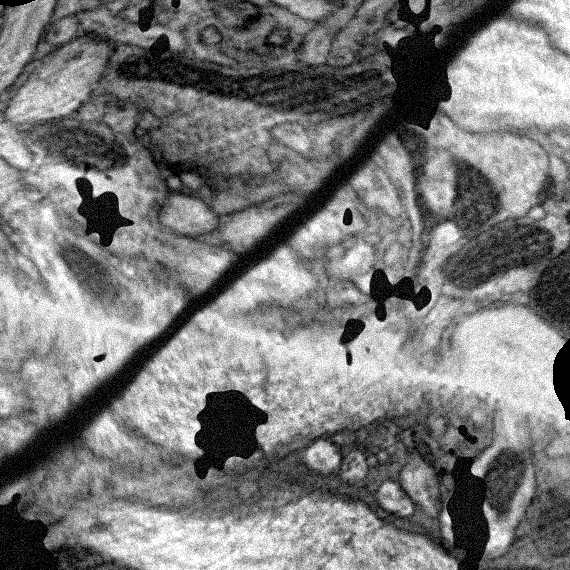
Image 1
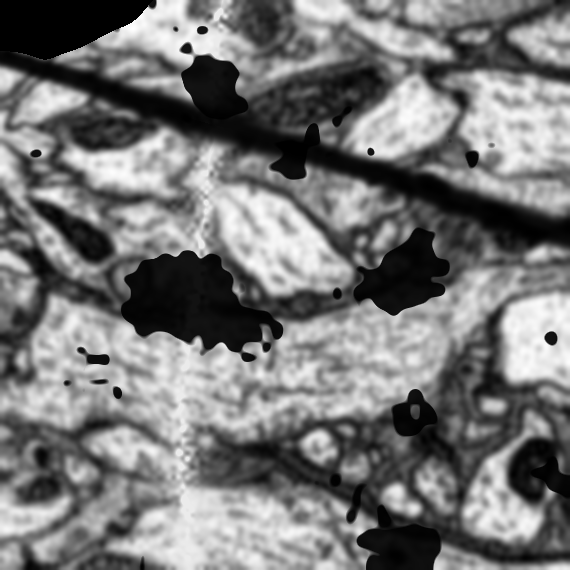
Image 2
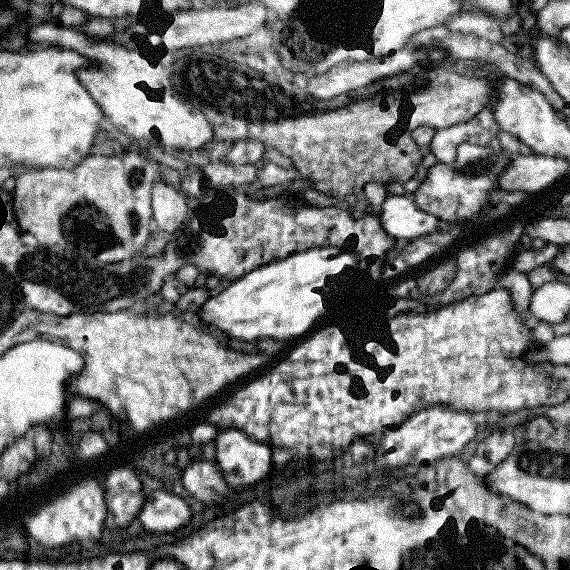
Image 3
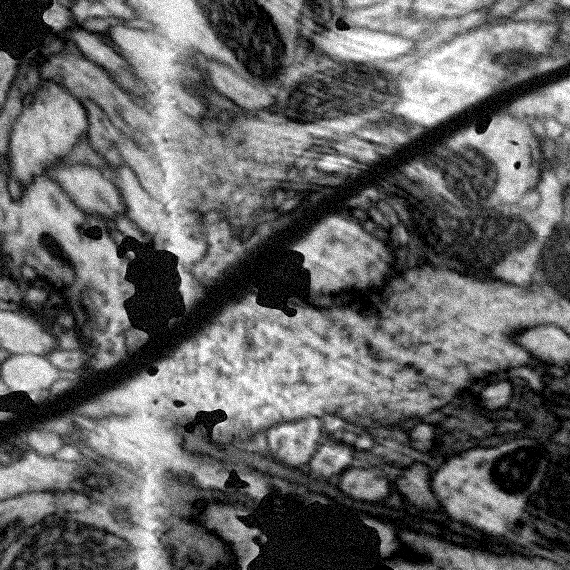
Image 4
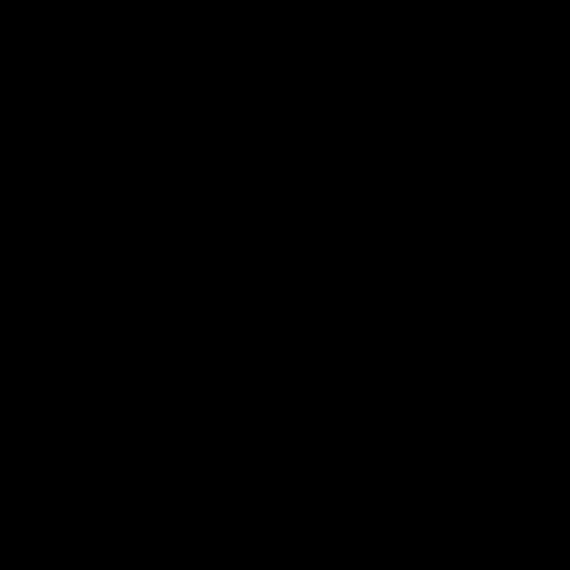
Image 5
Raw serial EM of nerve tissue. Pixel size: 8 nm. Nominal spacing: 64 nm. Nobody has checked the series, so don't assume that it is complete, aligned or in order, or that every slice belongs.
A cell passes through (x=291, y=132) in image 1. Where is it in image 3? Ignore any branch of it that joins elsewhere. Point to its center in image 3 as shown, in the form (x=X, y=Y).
(x=250, y=152)

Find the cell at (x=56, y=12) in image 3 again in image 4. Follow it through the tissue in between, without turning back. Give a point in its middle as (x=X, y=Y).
(x=498, y=11)

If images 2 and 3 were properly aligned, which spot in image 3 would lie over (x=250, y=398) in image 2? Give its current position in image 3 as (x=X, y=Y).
(x=313, y=401)

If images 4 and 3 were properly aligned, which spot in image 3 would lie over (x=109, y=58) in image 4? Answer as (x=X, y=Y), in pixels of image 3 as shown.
(x=464, y=71)

